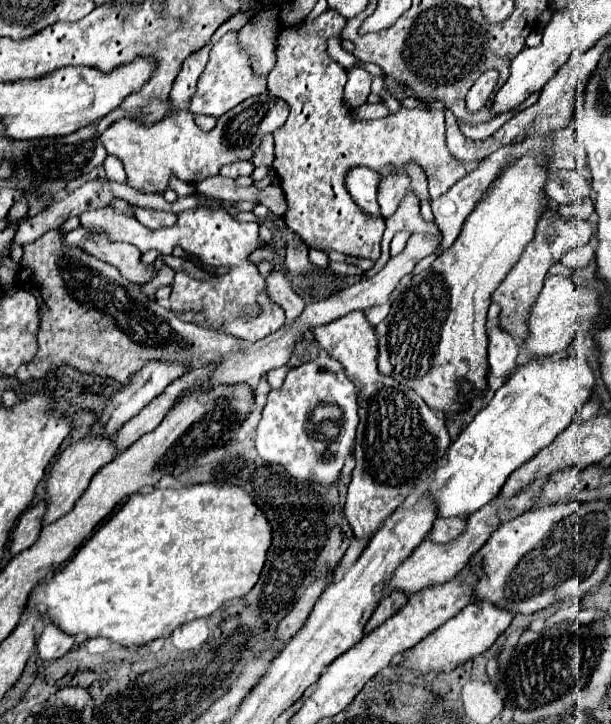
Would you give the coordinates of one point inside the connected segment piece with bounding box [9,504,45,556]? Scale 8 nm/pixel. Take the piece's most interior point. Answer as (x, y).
(29, 525)

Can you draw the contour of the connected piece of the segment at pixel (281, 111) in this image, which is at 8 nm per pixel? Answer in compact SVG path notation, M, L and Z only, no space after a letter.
M263 92L217 118L217 126L211 132L203 132L193 122L191 112L175 110L151 126L139 122L135 124L127 118L117 120L101 134L101 142L105 144L107 154L119 156L127 172L127 184L133 190L143 194L163 194L171 176L177 176L189 184L197 184L207 176L219 174L223 164L231 164L233 160L251 160L261 138L283 126L287 116L289 106L269 92Z

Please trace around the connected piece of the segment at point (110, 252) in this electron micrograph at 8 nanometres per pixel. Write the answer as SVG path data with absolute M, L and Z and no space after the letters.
M79 226L71 232L67 232L65 242L69 246L77 244L87 254L97 254L99 260L115 266L121 272L121 276L125 276L127 280L145 284L145 282L153 280L153 276L155 276L155 266L143 264L141 252L135 246L131 246L127 242L113 242L105 232L97 232L97 230Z

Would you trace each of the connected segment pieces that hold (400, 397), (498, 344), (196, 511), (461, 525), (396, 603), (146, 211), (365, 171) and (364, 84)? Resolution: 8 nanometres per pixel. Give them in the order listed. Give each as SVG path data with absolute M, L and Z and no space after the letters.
M351 312L331 324L313 328L319 346L343 364L347 378L357 388L359 428L355 444L355 470L345 502L345 518L357 538L371 536L381 522L413 492L417 482L433 476L437 462L451 444L447 428L437 414L409 388L377 370L377 336L375 328L365 320L363 312Z
M491 326L489 334L489 368L495 376L507 376L515 368L515 360L519 356L519 344L513 340L509 332L499 326Z
M197 484L131 494L77 550L71 562L33 590L29 604L43 604L51 622L73 636L103 636L123 646L143 646L155 638L169 638L177 626L189 620L211 616L227 600L245 596L261 578L271 536L267 516L239 486Z
M437 520L429 532L429 538L437 544L447 544L465 532L465 520Z
M389 596L389 600L381 600L381 604L375 608L375 612L371 614L371 618L369 618L367 626L365 626L365 634L375 630L377 626L381 626L387 618L397 614L405 604L407 604L405 596Z
M131 206L133 216L145 224L151 230L163 228L167 224L175 224L177 222L177 214L175 212L163 212L163 210L151 210L151 208L141 208L141 206Z
M365 166L351 168L345 176L345 188L353 196L355 204L361 206L371 216L379 216L377 180L379 180L379 174L373 172L371 168L365 168Z
M352 68L348 72L348 80L345 85L345 100L349 108L359 108L367 102L371 86L371 74L363 68Z

